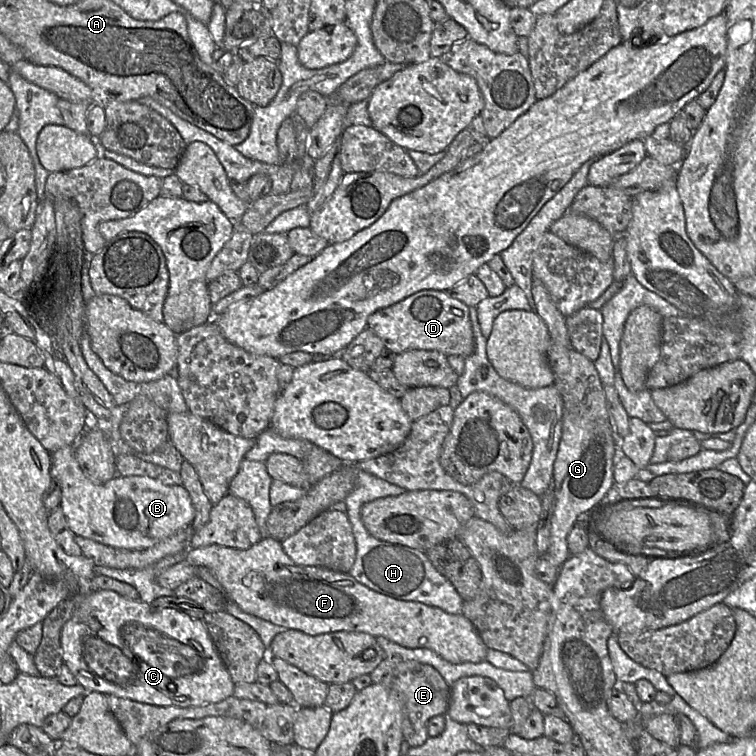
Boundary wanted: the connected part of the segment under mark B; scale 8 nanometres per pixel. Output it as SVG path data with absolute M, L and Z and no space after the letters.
M71 446L52 452L50 458L50 474L61 487L60 507L76 535L114 548L144 550L194 519L191 497L182 485L167 486L146 476L119 475L104 484L94 484L83 474Z

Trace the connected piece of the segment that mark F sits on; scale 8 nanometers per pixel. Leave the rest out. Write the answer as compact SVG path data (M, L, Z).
M272 537L262 538L245 550L216 544L191 549L185 553L185 561L195 567L207 568L215 577L227 599L237 604L243 612L286 629L299 630L308 635L339 631L365 632L374 637L383 636L406 648L431 649L443 659L455 664L486 661L488 648L473 624L463 614L449 614L440 608L421 602L390 598L369 589L348 573L297 565L285 553L281 541Z

